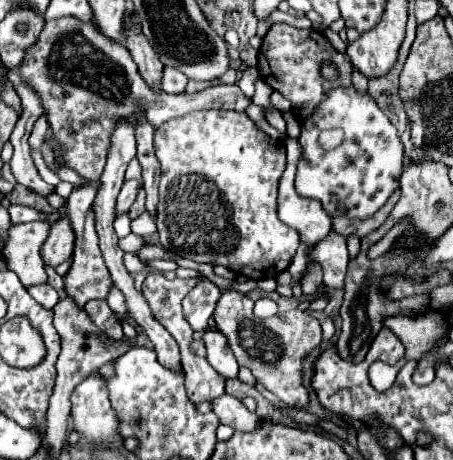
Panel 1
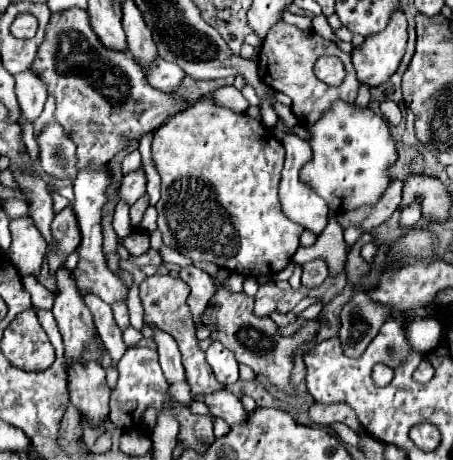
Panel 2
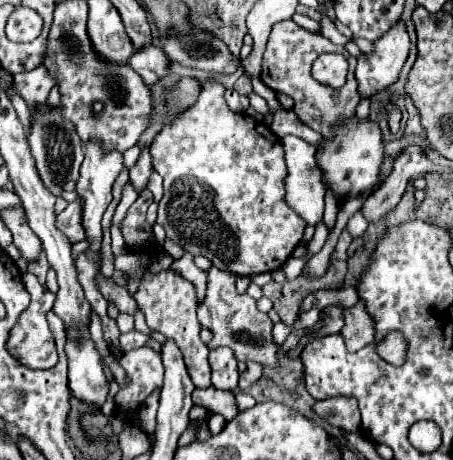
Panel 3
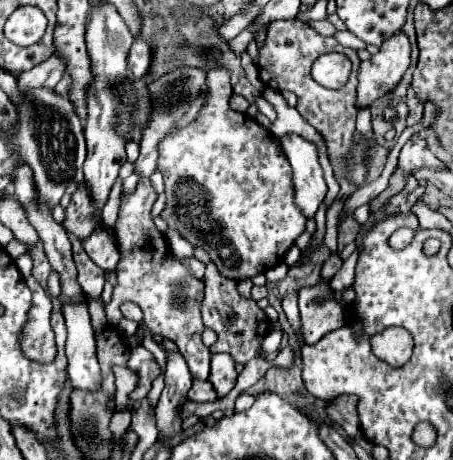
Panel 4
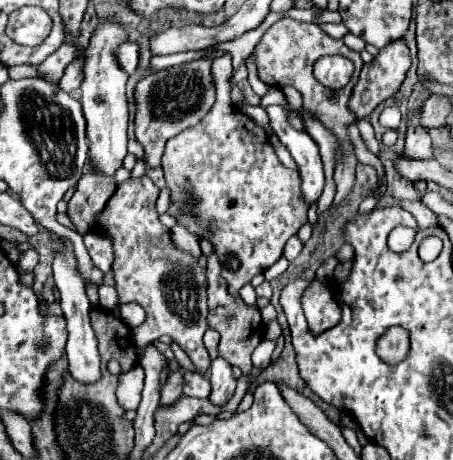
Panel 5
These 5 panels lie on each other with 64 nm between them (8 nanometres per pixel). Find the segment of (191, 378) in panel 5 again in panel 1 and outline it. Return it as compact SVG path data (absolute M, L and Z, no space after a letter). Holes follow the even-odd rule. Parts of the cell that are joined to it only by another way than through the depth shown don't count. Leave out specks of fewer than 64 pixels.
M224 394L224 396L216 398L212 404L214 404L214 414L220 418L220 422L234 428L234 430L254 432L260 426L258 414L248 412L246 406L230 394Z

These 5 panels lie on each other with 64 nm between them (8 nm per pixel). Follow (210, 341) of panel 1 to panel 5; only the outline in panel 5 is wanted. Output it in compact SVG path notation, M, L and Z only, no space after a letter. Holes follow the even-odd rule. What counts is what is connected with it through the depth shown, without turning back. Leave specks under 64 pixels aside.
M214 358L210 366L210 384L212 384L212 396L210 402L214 404L224 404L230 400L230 396L236 390L236 378L232 374L232 366L222 358Z

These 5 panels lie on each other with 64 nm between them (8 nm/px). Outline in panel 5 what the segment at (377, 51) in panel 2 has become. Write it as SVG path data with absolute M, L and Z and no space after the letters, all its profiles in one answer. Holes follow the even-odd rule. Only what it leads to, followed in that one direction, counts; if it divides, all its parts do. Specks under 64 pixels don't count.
M404 38L394 40L392 44L388 44L388 48L382 48L378 52L378 56L370 64L364 64L364 68L360 72L360 80L358 80L358 84L356 84L354 92L352 92L350 102L348 102L348 106L356 114L356 118L370 116L372 110L380 102L384 102L386 98L394 96L398 92L398 88L400 88L400 84L402 84L408 68L410 68L410 52L408 52L408 46L406 46Z

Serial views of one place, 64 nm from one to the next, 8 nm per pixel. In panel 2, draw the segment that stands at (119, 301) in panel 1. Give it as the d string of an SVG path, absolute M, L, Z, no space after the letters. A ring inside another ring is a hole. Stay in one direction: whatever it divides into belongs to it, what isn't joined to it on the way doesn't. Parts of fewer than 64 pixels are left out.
M116 302L112 304L112 310L114 310L114 318L116 318L116 324L124 330L130 322L128 322L128 308L124 302Z

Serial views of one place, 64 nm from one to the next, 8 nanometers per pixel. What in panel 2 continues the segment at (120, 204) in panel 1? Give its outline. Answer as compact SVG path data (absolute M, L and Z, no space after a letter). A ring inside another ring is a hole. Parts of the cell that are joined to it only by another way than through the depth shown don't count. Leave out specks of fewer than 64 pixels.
M142 170L132 172L128 176L124 176L122 186L120 186L120 200L126 202L128 206L138 200L142 194L146 192L146 176Z

